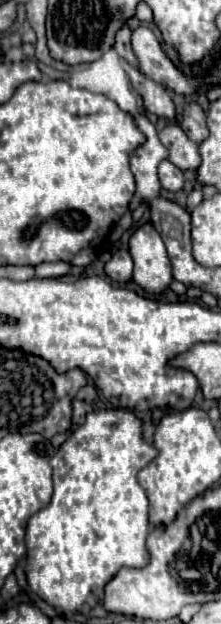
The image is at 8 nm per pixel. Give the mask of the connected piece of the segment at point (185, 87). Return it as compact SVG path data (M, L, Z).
M139 26L137 30L133 30L131 46L139 62L137 68L147 78L163 82L167 88L171 88L177 94L191 94L199 86L199 80L187 78L183 72L175 68L175 64L169 62L169 58L161 50L161 44L157 42L155 34L149 28Z

